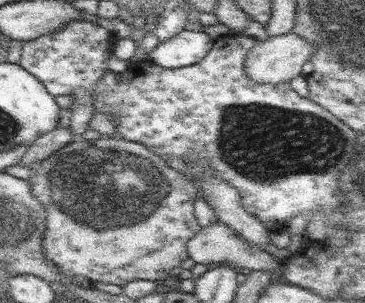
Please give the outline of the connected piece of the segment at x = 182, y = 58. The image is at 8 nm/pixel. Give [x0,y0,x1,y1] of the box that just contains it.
[147,30,214,68]

